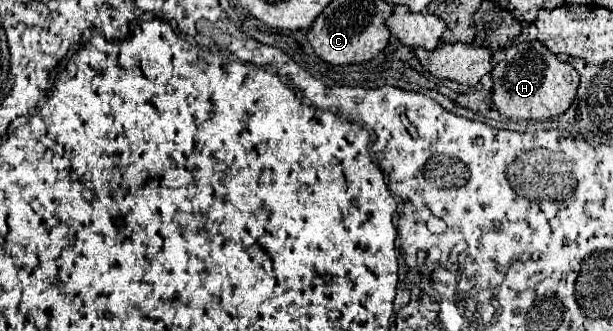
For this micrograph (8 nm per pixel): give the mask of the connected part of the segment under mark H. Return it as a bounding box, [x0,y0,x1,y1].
[490,41,578,119]

